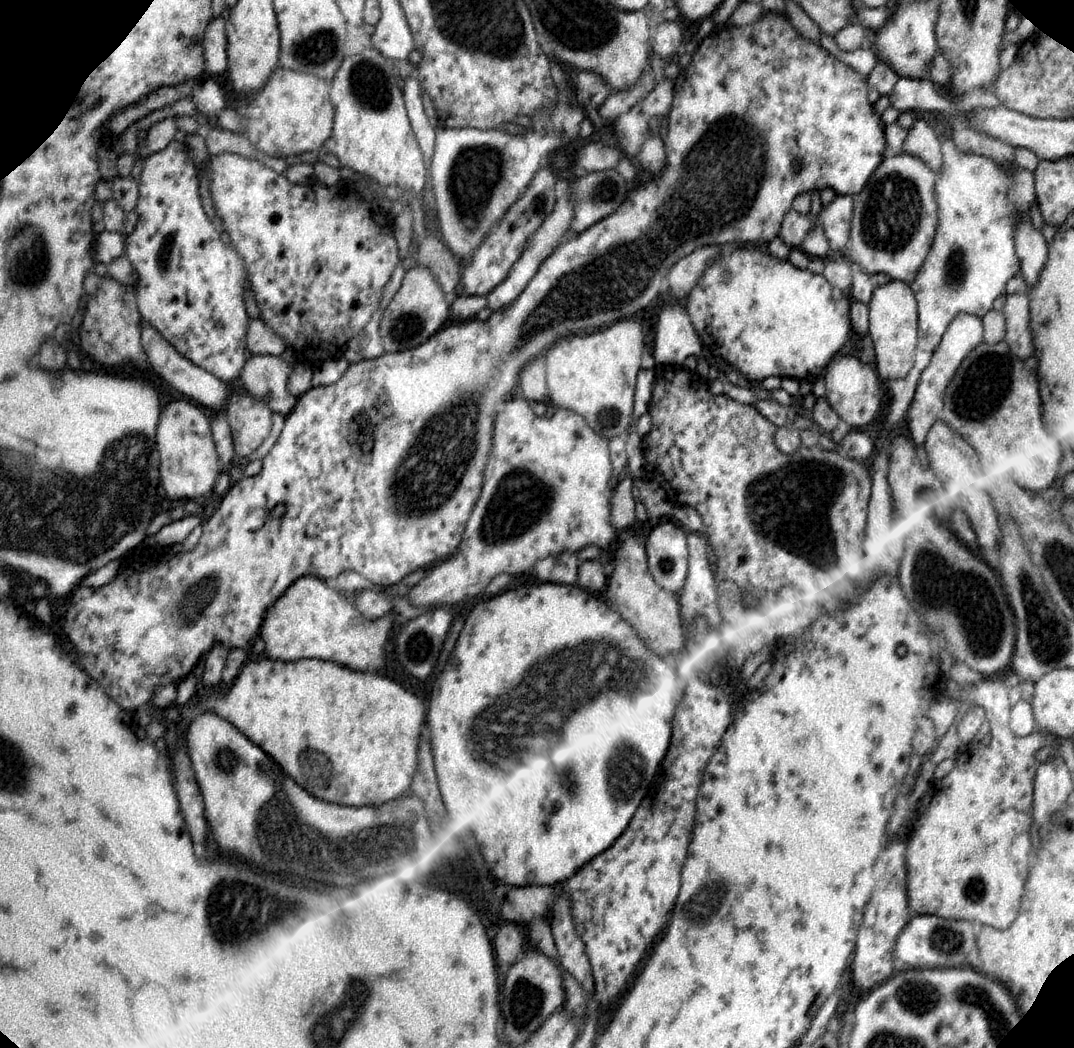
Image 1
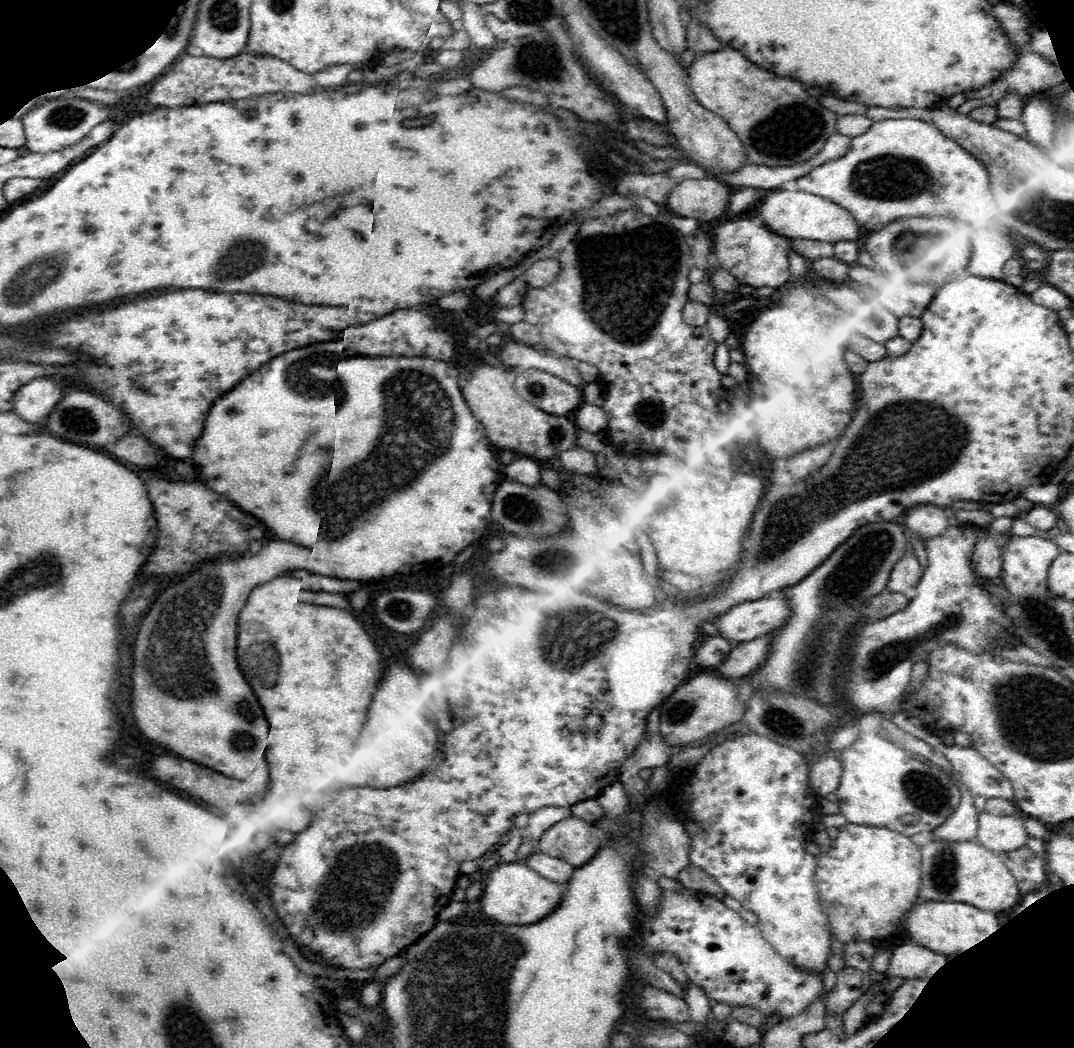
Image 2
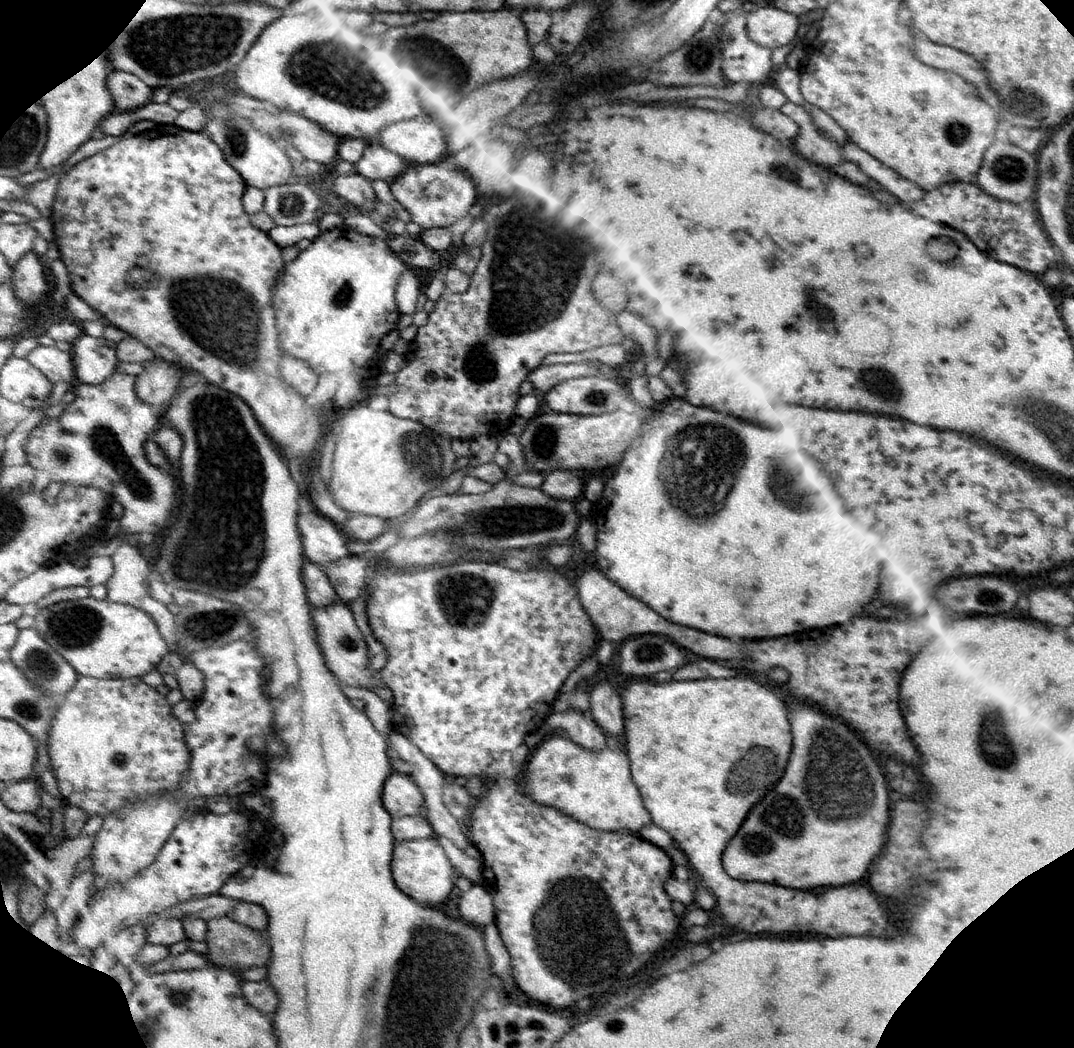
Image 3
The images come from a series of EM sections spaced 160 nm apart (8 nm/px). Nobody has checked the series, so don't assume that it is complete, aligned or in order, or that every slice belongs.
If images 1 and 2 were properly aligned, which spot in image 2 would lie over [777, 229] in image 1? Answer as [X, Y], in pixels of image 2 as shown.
[874, 368]

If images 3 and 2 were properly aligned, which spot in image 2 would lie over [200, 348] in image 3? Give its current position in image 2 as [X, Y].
[910, 487]

